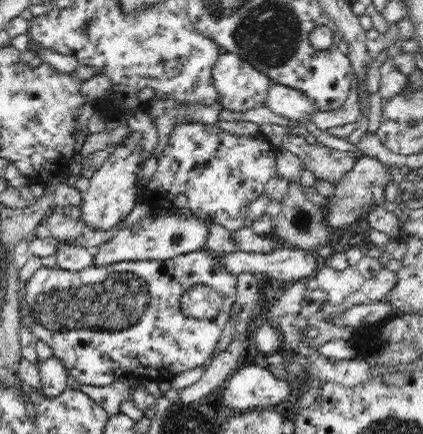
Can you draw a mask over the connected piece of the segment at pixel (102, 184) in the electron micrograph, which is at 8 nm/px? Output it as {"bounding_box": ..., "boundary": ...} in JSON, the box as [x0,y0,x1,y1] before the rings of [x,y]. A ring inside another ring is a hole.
{"bounding_box":[80,131,145,230],"boundary":[[[132,131],[114,148],[105,163],[89,178],[89,187],[81,191],[82,205],[80,208],[82,221],[92,229],[106,230],[118,226],[134,208],[136,200],[136,183],[138,172],[145,163],[142,159],[144,136],[140,131]]]}

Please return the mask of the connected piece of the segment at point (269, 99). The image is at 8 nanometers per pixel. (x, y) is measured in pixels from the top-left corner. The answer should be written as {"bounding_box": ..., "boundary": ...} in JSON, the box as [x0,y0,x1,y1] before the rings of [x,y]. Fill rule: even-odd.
{"bounding_box":[266,82,319,120],"boundary":[[[272,82],[266,94],[266,106],[289,120],[310,120],[319,110],[310,96],[301,90]]]}

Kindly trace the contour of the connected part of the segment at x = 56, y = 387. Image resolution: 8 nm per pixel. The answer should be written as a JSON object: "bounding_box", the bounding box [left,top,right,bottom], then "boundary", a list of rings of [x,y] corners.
{"bounding_box":[38,356,67,400],"boundary":[[[56,356],[38,363],[39,391],[46,399],[53,400],[67,390],[67,369]]]}

